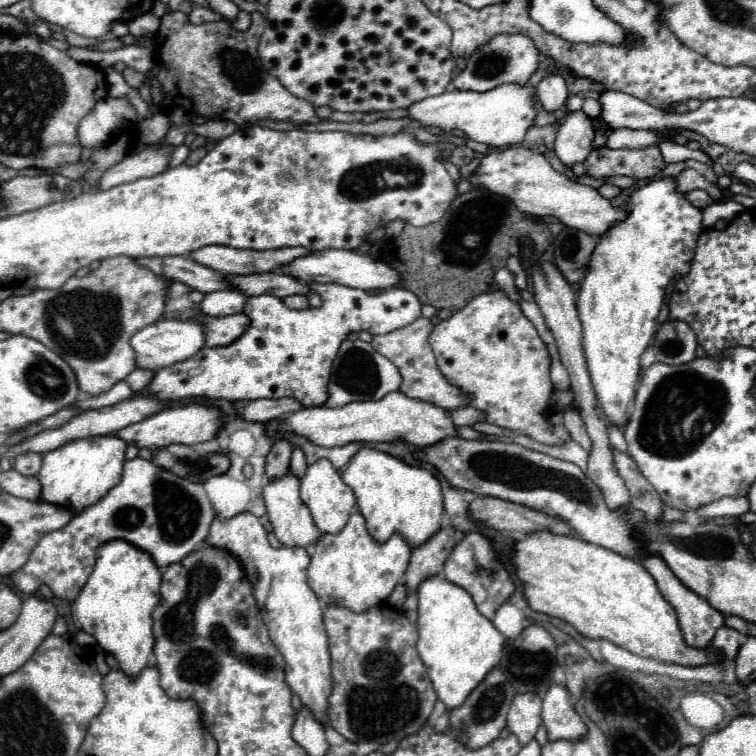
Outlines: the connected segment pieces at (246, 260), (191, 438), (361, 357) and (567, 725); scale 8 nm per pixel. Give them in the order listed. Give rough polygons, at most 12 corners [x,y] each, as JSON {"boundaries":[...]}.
{"boundaries":[[[206,245],[194,261],[222,275],[274,271],[304,247],[236,249]],[[166,407],[116,431],[138,449],[214,439],[216,407]],[[344,341],[326,405],[398,391],[396,365],[370,343]],[[550,685],[542,721],[550,741],[580,741],[588,733],[568,691]]]}

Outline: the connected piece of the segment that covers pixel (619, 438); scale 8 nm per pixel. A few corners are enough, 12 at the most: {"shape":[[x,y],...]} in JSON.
{"shape":[[608,423],[610,445],[626,453],[624,435]]}

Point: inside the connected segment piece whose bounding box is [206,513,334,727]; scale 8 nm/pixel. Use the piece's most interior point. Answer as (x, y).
(293, 614)

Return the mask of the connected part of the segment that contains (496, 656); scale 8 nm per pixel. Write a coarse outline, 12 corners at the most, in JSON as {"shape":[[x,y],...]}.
{"shape":[[458,585],[418,587],[418,655],[446,709],[500,665],[504,637]]}

